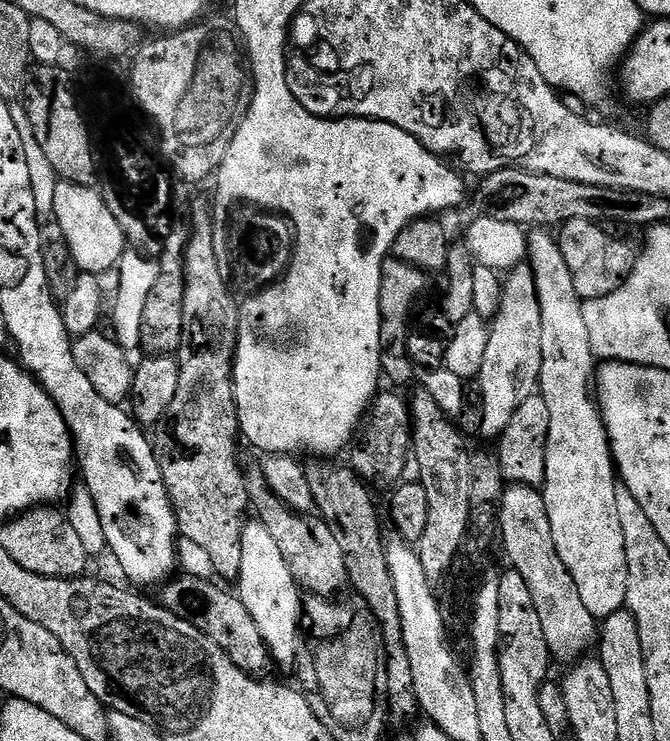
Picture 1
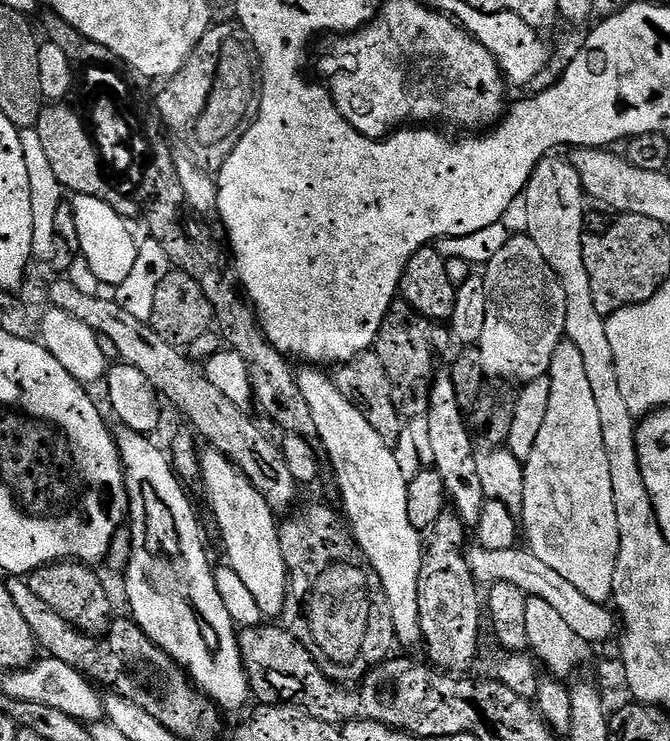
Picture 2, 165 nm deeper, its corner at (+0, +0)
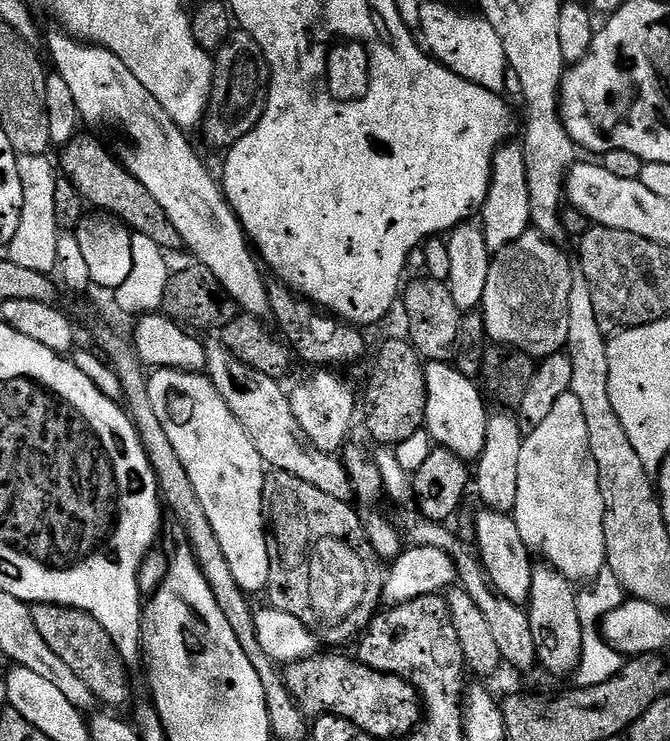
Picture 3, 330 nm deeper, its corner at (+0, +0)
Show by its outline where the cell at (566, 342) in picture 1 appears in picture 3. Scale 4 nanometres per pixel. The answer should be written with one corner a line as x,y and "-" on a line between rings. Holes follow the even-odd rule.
570,390
554,402
542,426
523,437
518,463
518,496
510,513
522,534
522,542
537,557
545,556
551,567
573,582
591,582
605,571
606,534
604,503
598,466
590,450
586,414

